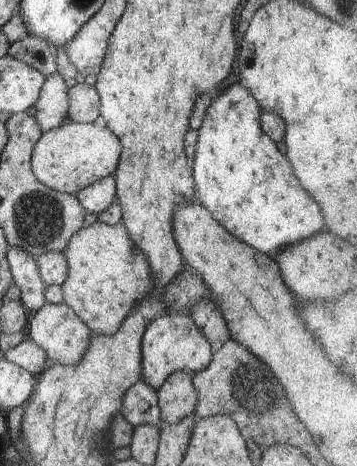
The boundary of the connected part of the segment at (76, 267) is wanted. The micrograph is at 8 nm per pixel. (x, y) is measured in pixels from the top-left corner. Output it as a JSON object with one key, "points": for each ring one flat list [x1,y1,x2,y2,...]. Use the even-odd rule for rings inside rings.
{"points":[[97,221,82,227,70,238,63,253,69,266,68,278,61,284,65,303,86,323,92,334,116,334,131,310,154,290,154,277,146,255,136,248,122,224,107,225]]}

